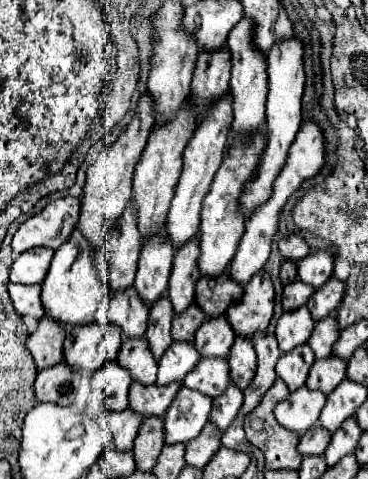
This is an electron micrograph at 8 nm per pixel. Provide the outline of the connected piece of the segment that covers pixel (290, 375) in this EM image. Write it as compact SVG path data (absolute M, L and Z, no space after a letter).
M298 345L298 349L292 349L290 353L284 353L276 363L276 375L288 385L290 391L304 385L308 377L308 369L314 363L314 351L310 345Z

